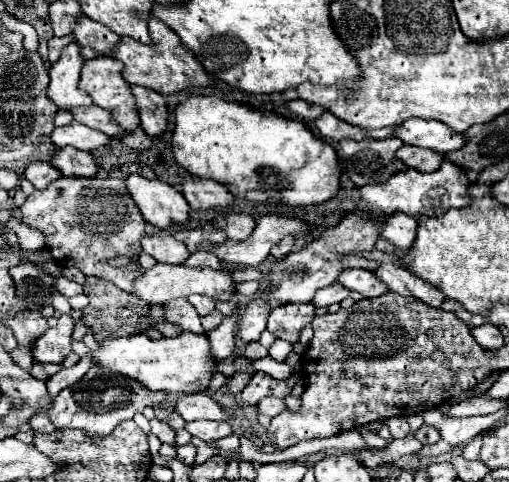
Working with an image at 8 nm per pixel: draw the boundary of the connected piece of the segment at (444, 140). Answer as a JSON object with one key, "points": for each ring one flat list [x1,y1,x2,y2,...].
{"points":[[408,120,396,126,394,130,396,130,396,136,404,140,404,144,430,148,442,154,458,150,462,148,462,144,466,144,464,134,454,132,452,128,448,128,438,120]]}

